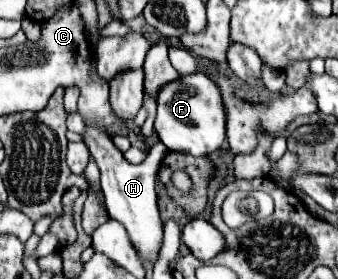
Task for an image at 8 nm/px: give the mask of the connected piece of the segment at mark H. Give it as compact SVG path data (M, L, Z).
M86 128L84 142L86 142L90 154L94 156L96 164L100 168L100 174L102 174L100 176L100 186L102 186L102 194L106 198L108 216L118 220L126 228L128 238L130 238L134 250L138 252L138 256L142 260L156 262L160 258L160 250L162 250L162 242L164 242L158 196L156 196L156 178L158 178L160 162L168 152L166 146L162 146L158 142L148 150L146 160L142 164L130 164L122 156L122 152L116 150L114 142L108 140L108 138L102 138L102 134L98 134L98 130Z

